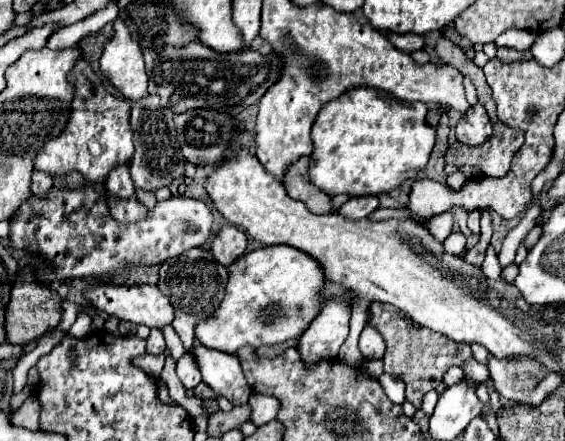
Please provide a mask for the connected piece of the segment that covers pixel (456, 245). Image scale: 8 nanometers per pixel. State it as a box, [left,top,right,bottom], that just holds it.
[443,232,465,256]

